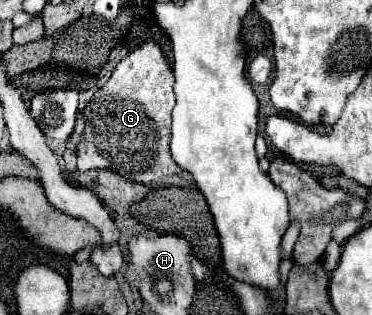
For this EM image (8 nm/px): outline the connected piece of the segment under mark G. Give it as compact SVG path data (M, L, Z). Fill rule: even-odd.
M148 40L132 54L128 54L112 72L110 80L92 96L88 106L84 108L84 134L76 146L78 156L78 172L88 170L112 170L126 180L134 180L140 184L154 184L166 176L188 178L188 174L178 168L170 156L170 114L174 108L174 92L172 92L174 76L172 68L162 56L162 50L156 42Z

